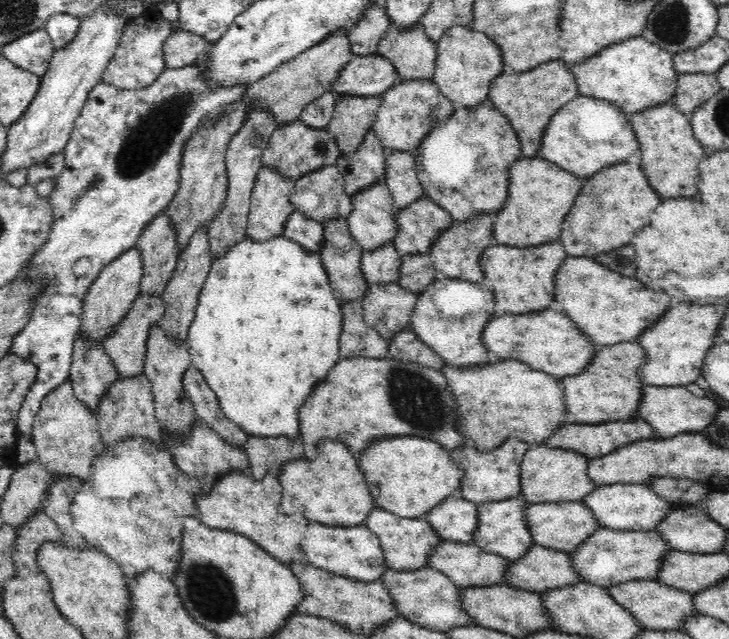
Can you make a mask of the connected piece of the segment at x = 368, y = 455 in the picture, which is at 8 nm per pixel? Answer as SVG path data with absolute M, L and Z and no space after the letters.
M418 436L376 439L356 458L378 507L406 518L422 518L447 496L458 493L463 470L440 443Z

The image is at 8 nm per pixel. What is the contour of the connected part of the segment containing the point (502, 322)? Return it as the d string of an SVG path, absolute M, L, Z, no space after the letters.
M552 309L522 315L496 313L487 323L482 340L494 359L520 360L534 370L559 378L582 372L596 352L596 345L586 333L582 333L564 313Z

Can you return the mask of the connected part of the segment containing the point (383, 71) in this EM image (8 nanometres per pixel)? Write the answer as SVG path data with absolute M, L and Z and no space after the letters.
M380 54L353 56L330 92L335 96L382 96L400 79L394 64Z

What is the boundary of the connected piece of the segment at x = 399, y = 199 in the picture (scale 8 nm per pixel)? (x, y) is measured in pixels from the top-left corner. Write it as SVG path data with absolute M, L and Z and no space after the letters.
M388 150L385 162L385 181L397 209L425 196L415 169L414 153Z

